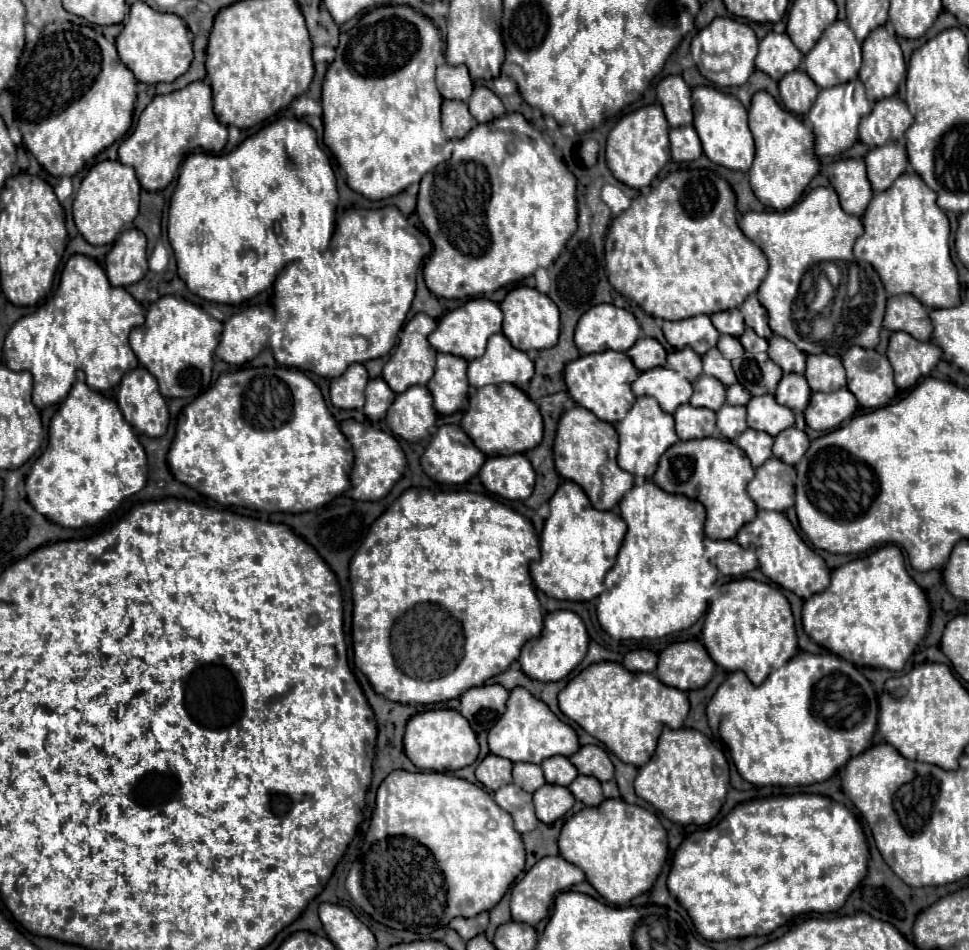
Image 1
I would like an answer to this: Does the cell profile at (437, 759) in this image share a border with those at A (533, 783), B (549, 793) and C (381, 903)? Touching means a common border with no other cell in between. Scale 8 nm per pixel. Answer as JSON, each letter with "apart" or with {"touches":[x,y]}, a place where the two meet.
{"A":"apart","B":"apart","C":{"touches":[436,770]}}

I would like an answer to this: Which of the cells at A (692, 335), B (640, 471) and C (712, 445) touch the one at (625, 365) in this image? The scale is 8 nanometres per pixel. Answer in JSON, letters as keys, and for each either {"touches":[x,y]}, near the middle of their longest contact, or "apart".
{"A":"apart","B":{"touches":[628,409]},"C":"apart"}

